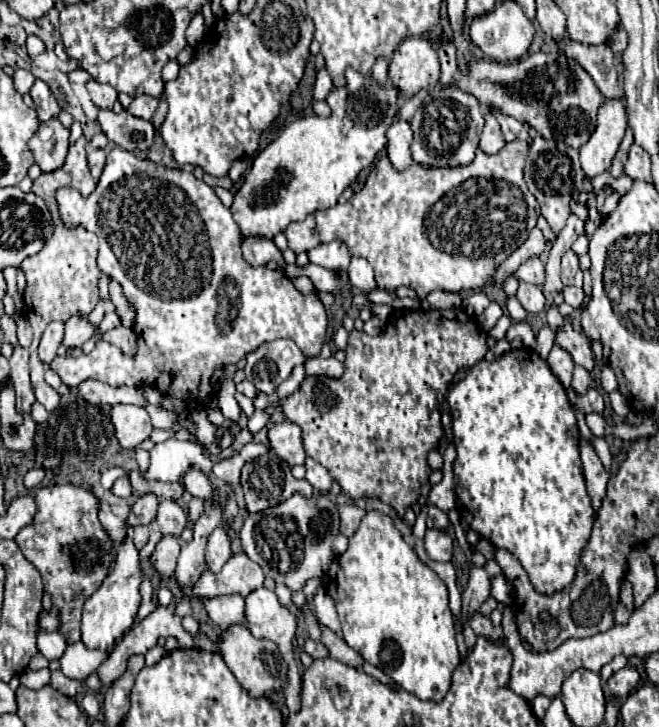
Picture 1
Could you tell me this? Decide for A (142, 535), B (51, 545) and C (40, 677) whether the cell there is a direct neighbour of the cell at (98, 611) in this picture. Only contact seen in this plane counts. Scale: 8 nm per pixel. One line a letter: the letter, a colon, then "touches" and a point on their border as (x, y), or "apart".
A: touches (133, 544)
B: touches (93, 593)
C: apart

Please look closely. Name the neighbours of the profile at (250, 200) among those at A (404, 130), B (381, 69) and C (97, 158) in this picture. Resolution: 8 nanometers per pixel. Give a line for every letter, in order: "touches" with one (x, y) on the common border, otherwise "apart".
A: touches (386, 131)
B: touches (378, 83)
C: apart

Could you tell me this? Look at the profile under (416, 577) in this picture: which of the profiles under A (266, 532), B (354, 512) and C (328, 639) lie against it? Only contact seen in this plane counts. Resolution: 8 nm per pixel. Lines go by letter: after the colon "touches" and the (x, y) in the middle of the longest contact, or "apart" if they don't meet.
A: touches (330, 566)
B: touches (359, 524)
C: touches (352, 648)

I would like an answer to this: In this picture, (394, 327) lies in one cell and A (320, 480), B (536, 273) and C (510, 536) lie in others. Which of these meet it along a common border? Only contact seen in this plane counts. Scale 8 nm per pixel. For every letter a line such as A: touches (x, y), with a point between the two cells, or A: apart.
A: touches (322, 465)
B: apart
C: touches (478, 361)

